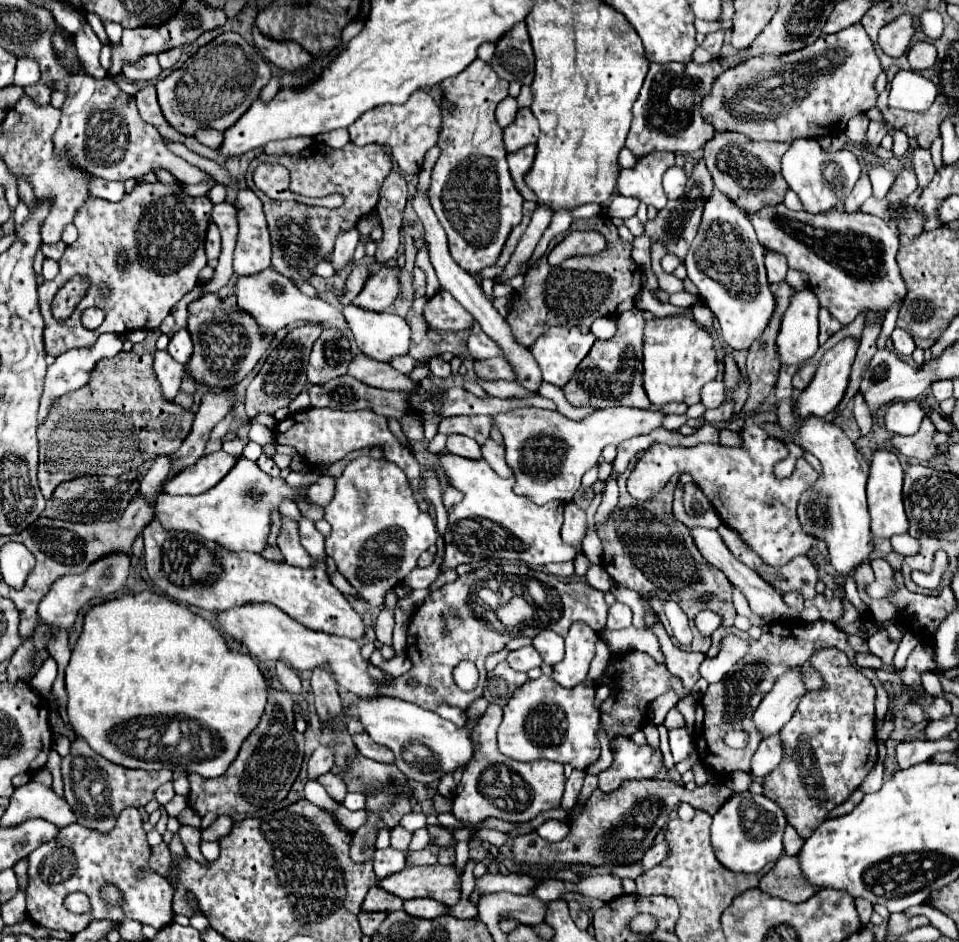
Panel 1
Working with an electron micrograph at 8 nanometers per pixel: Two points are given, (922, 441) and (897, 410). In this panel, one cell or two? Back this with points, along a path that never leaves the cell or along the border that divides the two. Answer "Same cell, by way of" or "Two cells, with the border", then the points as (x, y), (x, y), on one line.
Two cells, with the border (891, 434), (898, 434), (899, 436), (910, 436), (911, 434), (917, 433), (918, 429), (920, 428), (922, 419), (924, 419), (924, 417), (926, 416)

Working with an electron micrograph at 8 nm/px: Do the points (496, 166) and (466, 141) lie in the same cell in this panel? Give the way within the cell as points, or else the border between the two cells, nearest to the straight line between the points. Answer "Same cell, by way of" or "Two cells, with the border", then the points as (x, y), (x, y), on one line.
Same cell, by way of (492, 166)

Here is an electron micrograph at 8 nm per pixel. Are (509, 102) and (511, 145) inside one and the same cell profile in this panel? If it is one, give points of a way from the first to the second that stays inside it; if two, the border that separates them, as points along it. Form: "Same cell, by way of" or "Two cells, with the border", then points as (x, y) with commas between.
Two cells, with the border (503, 128), (506, 128), (507, 124), (510, 124), (511, 120), (515, 119), (516, 113), (518, 112), (519, 108)

